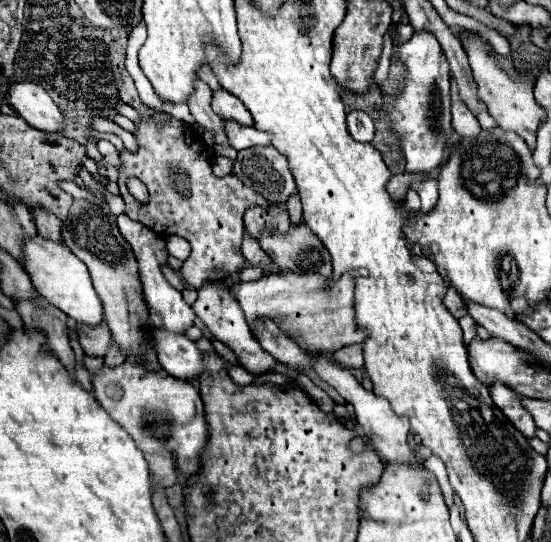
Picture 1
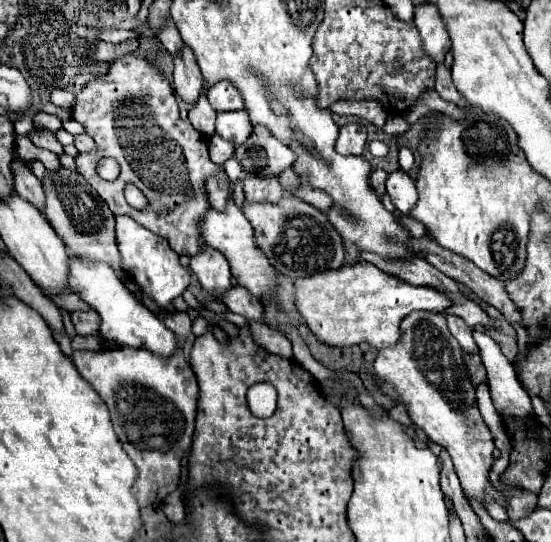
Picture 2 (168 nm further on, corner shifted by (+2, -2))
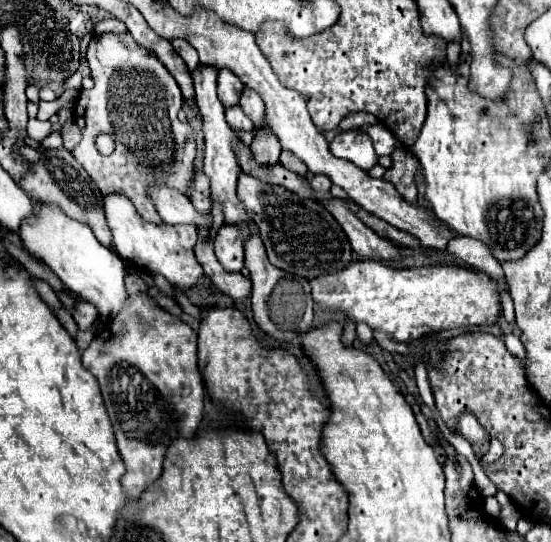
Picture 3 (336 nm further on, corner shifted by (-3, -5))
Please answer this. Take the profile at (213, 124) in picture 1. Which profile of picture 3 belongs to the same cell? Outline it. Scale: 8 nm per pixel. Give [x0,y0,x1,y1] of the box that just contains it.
[171,39,201,73]

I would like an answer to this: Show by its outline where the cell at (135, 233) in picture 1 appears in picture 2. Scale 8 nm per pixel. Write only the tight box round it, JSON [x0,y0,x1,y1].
[116,216,190,306]

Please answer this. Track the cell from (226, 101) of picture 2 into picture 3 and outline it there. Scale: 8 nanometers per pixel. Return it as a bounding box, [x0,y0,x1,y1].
[217,69,245,107]

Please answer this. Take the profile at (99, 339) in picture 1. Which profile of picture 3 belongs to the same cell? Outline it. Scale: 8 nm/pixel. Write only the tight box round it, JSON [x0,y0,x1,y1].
[73,301,97,331]

